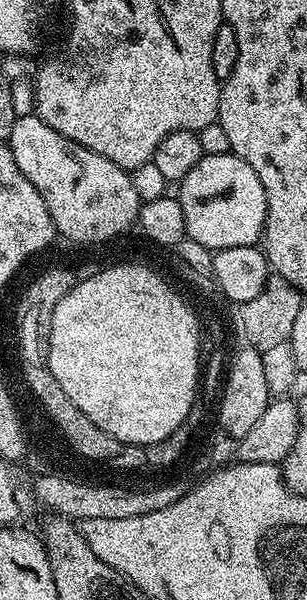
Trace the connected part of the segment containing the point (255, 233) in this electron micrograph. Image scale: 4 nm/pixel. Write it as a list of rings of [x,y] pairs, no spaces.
[[[219,154],[218,156],[202,155],[201,161],[179,181],[179,199],[183,210],[185,235],[193,239],[201,248],[220,250],[222,248],[251,248],[262,239],[267,214],[267,194],[263,194],[263,182],[259,182],[259,174],[247,166],[237,156]]]

